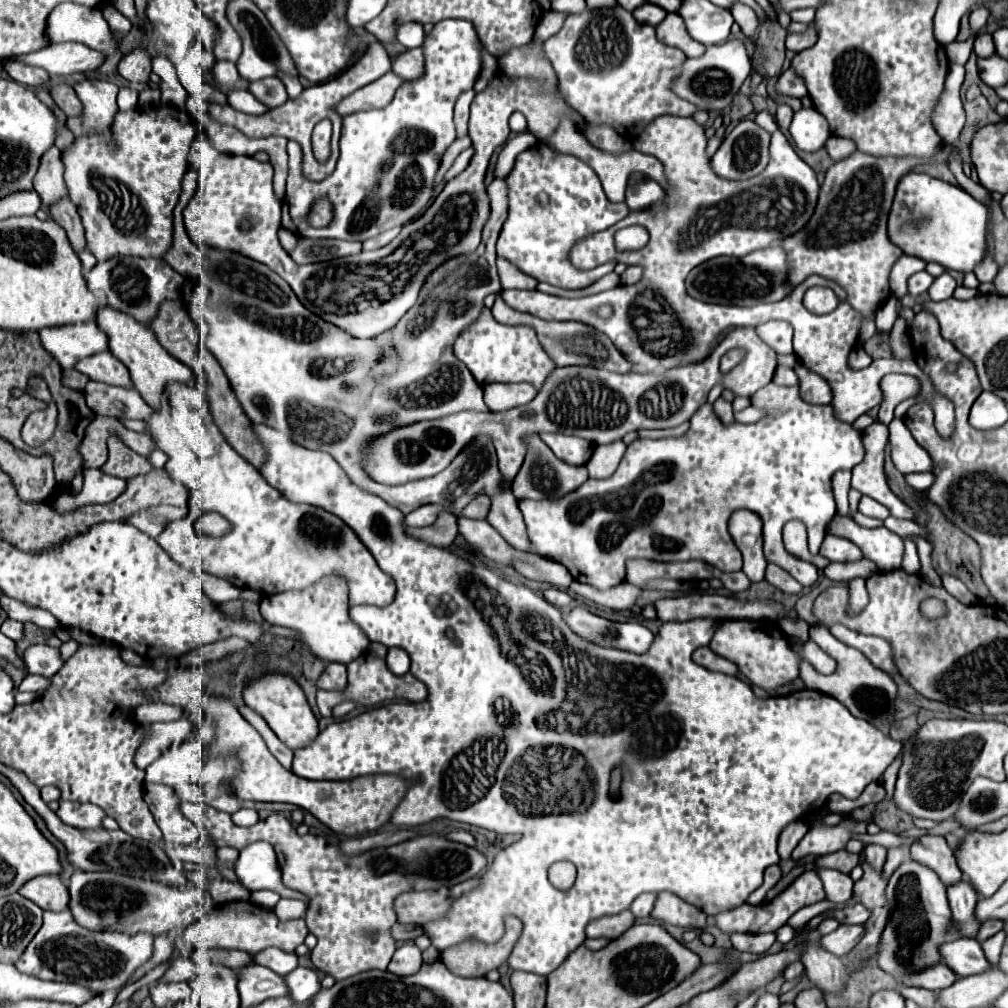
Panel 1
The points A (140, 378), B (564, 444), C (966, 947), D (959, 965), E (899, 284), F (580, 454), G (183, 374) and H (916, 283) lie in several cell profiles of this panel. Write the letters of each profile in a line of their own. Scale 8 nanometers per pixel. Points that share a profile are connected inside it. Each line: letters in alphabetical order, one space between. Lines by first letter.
A G
B F
C D
E
H

